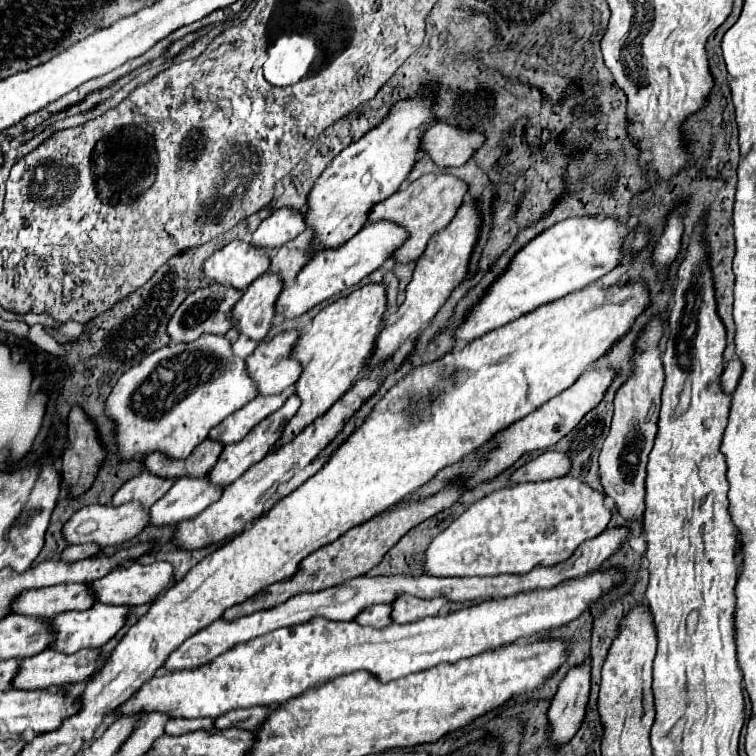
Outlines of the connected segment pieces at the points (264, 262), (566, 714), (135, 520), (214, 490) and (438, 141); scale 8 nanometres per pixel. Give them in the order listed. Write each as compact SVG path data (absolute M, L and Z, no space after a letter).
M231 241L215 251L203 265L209 281L231 283L237 289L247 289L257 277L269 271L267 249L245 241Z
M587 657L585 663L567 671L565 679L561 681L551 701L549 707L551 745L561 747L581 727L585 707L589 701L589 681L591 681L591 659Z
M137 501L135 503L123 503L119 507L111 507L111 505L89 505L89 507L83 507L81 511L77 511L71 517L71 521L63 529L63 535L73 545L95 541L95 543L99 543L103 547L109 547L109 545L121 545L121 543L131 541L147 525L149 525L149 509L145 509Z
M181 477L153 507L151 507L151 523L167 525L179 523L183 519L191 519L201 513L205 507L215 503L225 487L217 487L205 477Z
M439 121L425 131L421 139L421 149L441 169L461 167L483 145L483 141L483 133L477 129L461 129Z

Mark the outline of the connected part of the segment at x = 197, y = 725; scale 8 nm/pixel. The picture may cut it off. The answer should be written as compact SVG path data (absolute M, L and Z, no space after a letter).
M171 719L165 725L165 733L167 735L183 735L187 731L211 729L211 727L213 727L213 719Z

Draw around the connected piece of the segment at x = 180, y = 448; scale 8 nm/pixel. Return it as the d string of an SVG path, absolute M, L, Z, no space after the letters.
M201 335L191 343L161 347L123 373L105 403L105 413L117 423L121 457L161 451L173 459L187 459L207 435L225 445L241 441L293 393L295 385L281 395L259 395L245 361L233 355L231 341L225 335Z

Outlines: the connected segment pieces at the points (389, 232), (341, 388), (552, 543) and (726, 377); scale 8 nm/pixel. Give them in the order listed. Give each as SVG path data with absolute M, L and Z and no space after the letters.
M375 221L365 225L355 237L351 237L343 247L329 247L329 249L321 249L315 259L311 259L301 273L295 277L295 281L291 285L287 285L283 289L283 293L277 299L277 313L281 313L283 317L291 319L297 315L303 315L305 311L309 311L311 307L315 307L321 301L327 301L335 295L339 295L341 291L357 285L363 277L367 277L369 273L373 273L375 269L379 269L385 261L391 259L391 255L409 239L409 233L391 221Z
M369 283L353 291L351 295L337 299L335 303L327 305L323 311L315 315L311 329L303 331L301 339L293 349L293 357L303 365L301 379L297 381L297 395L301 397L303 403L297 415L285 427L279 445L299 435L309 423L321 417L337 399L341 399L345 391L349 391L349 387L353 385L353 381L359 377L359 373L365 369L365 363L373 355L385 311L387 311L385 285Z
M543 451L537 459L517 469L511 483L521 485L509 485L473 503L431 541L425 553L425 573L435 577L525 575L535 565L553 567L567 561L583 541L601 535L611 519L605 495L569 477L569 471L571 459L559 451Z
M733 359L731 363L727 363L727 367L725 367L723 375L721 375L721 385L723 385L727 395L731 395L735 391L741 373L743 373L743 365L741 365L739 359Z

